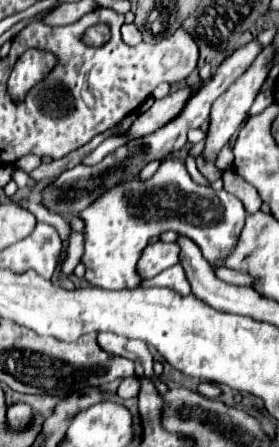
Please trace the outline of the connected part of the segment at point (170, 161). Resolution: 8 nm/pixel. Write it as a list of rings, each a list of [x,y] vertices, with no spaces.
[[[167,158],[159,170],[155,172],[153,178],[147,182],[139,182],[135,178],[133,182],[125,182],[121,186],[115,186],[113,190],[107,190],[93,206],[81,212],[81,218],[85,220],[85,254],[83,254],[83,264],[85,264],[85,278],[97,286],[97,288],[107,288],[107,290],[121,290],[121,288],[137,288],[141,278],[135,274],[135,264],[139,260],[141,250],[147,246],[147,242],[153,236],[159,236],[165,230],[175,230],[179,234],[185,234],[191,238],[203,252],[203,256],[215,264],[219,260],[225,260],[237,246],[241,230],[245,226],[245,206],[243,202],[229,194],[229,192],[215,192],[213,188],[199,186],[191,180],[191,176],[185,170],[185,164],[177,158]]]

